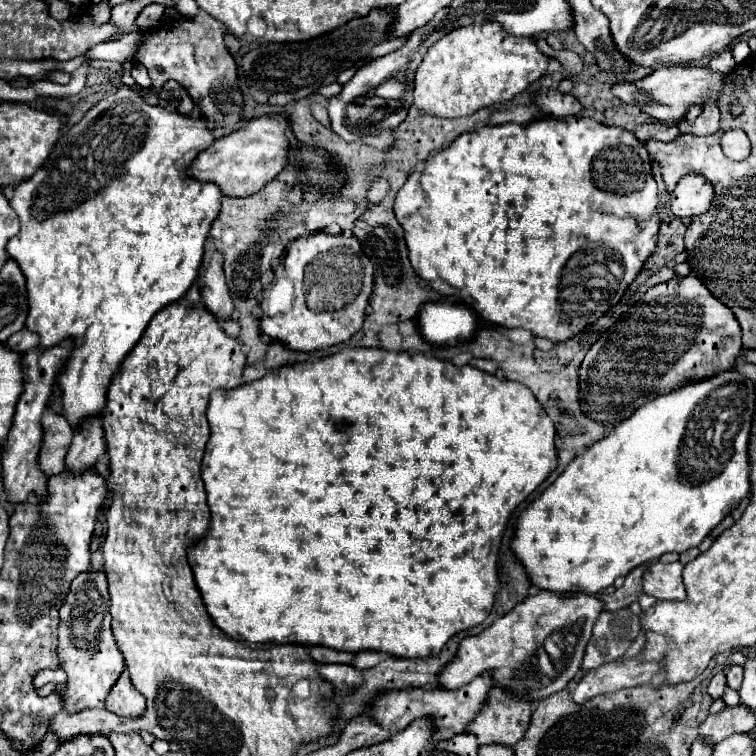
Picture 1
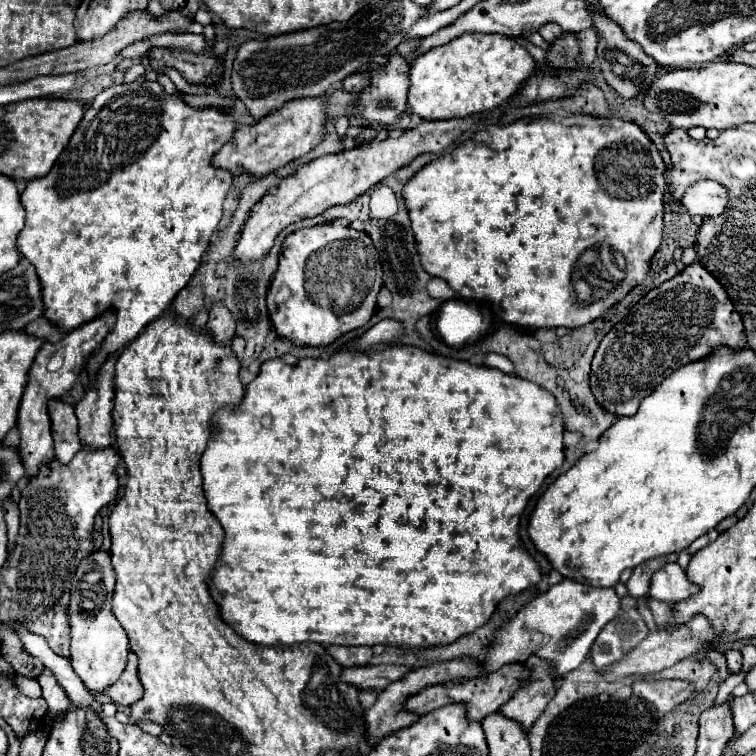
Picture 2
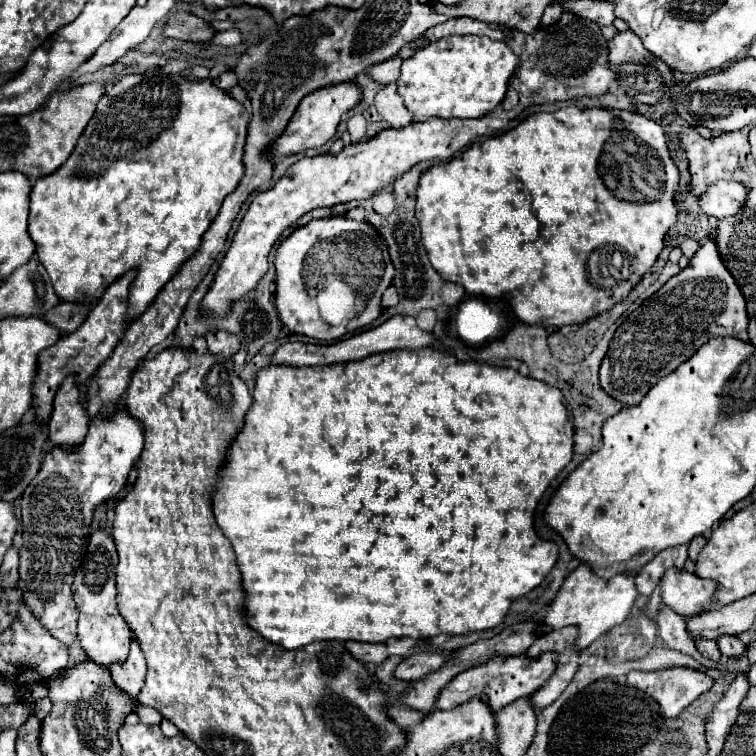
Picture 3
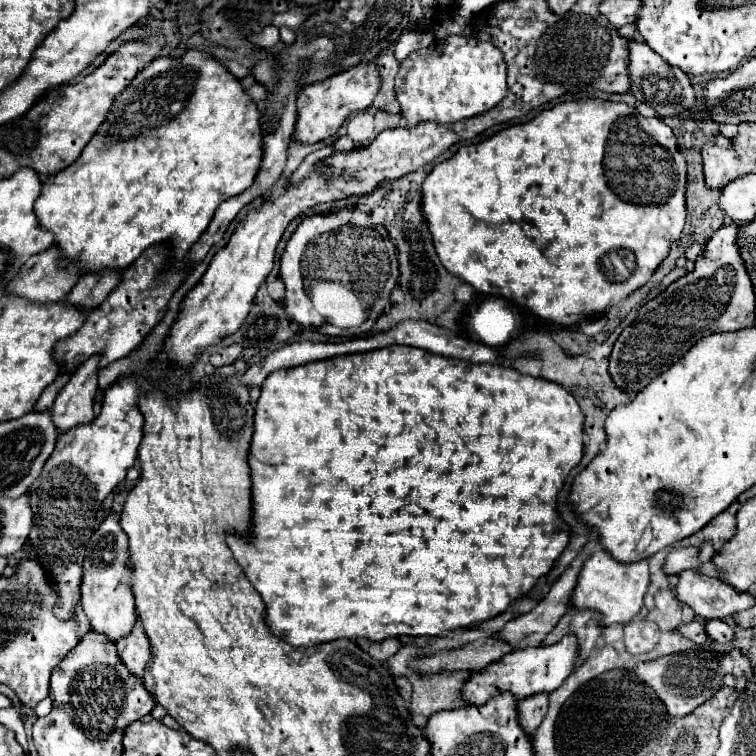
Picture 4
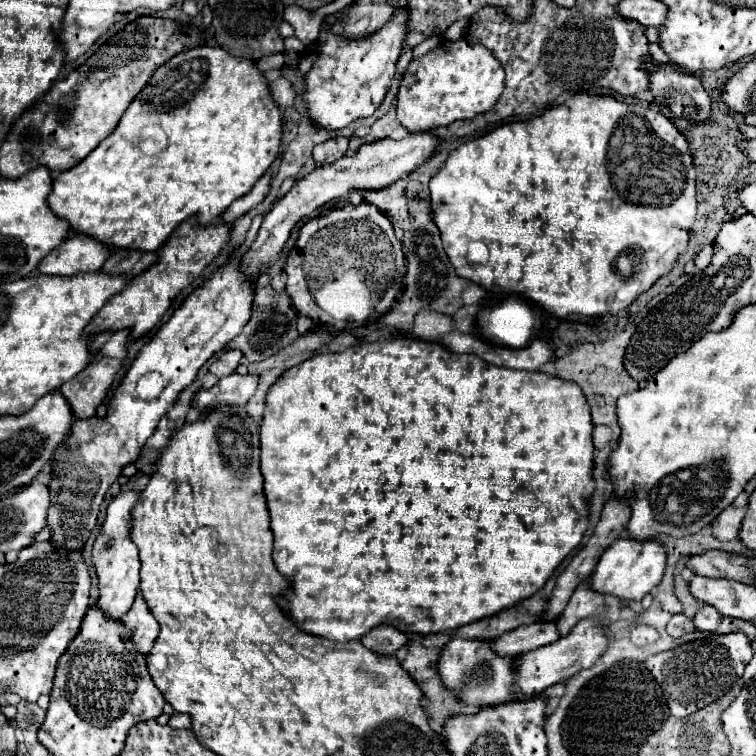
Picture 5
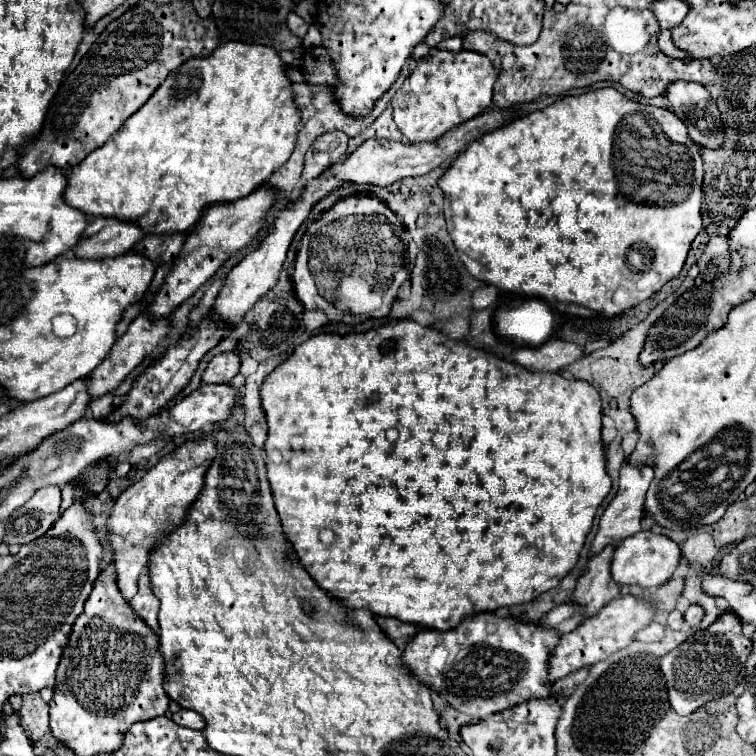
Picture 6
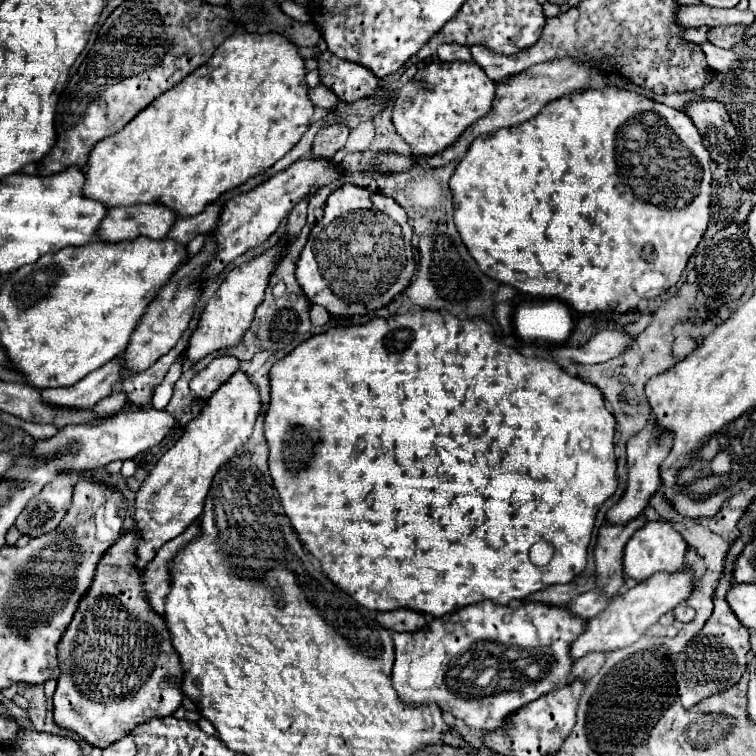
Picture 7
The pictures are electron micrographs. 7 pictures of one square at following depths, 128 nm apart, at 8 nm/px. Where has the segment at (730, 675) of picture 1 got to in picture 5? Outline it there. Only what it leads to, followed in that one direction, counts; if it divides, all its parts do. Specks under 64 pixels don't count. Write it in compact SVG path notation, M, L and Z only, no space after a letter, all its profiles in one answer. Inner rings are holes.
M704 606L696 616L694 616L694 624L698 630L706 630L706 632L716 632L720 626L720 614L714 608Z

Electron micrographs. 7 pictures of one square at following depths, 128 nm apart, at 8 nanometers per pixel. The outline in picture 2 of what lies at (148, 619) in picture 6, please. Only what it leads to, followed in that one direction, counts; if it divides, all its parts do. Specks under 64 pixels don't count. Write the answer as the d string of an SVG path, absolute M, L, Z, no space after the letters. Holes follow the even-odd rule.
M128 654L128 664L120 676L120 680L112 686L108 686L106 696L114 702L114 704L122 704L122 706L132 706L134 702L138 702L142 698L142 688L140 688L140 678L136 678L136 656Z

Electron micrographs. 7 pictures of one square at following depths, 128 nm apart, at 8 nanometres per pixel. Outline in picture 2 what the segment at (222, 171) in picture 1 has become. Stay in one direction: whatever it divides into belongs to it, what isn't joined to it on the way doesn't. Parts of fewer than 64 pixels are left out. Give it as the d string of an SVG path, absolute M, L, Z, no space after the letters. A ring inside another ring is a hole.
M300 98L288 102L282 108L264 116L262 120L250 126L240 126L234 132L232 140L212 156L212 164L216 168L228 170L234 178L246 172L254 178L264 178L320 144L320 140L324 138L324 120L326 120L324 112L326 112L324 98Z

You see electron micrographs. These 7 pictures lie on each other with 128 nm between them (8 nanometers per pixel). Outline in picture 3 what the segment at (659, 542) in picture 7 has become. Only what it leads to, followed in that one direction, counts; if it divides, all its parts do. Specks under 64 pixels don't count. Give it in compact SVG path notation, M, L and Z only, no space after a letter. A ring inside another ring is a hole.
M578 566L574 572L570 572L554 596L554 600L548 606L548 612L542 616L542 624L548 630L558 630L564 626L576 626L578 636L574 640L574 650L582 652L586 650L598 636L606 634L612 626L622 624L626 616L630 614L634 600L638 596L636 586L634 586L634 576L614 576L612 580L598 580L598 576L592 576L588 568Z

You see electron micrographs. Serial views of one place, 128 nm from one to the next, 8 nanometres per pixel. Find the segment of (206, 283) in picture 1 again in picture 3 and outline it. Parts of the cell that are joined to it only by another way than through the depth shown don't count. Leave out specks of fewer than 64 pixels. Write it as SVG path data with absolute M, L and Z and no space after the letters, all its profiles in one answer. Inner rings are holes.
M216 330L206 334L208 342L208 352L212 354L224 354L224 356L234 356L240 350L240 340L236 334L230 334L226 330Z

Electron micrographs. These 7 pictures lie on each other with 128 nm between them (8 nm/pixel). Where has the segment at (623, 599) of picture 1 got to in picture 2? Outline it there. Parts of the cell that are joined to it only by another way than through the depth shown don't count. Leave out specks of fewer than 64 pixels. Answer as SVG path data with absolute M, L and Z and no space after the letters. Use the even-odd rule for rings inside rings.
M672 554L672 556L660 556L660 558L656 558L656 560L650 560L650 562L646 562L646 564L640 564L640 566L636 566L634 570L632 570L632 576L630 576L630 580L626 582L626 590L628 590L628 596L632 596L632 598L644 598L646 594L648 594L648 588L650 588L650 576L662 566L662 564L666 564L666 562L676 562L676 554Z

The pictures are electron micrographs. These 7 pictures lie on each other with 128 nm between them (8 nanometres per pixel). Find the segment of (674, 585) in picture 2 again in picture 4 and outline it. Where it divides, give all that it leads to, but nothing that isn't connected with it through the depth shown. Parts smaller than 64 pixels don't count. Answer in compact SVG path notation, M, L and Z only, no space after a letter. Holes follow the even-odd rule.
M692 570L678 574L674 596L680 604L690 606L702 620L730 618L732 614L750 608L754 600L754 596L748 592L740 594L730 584Z

